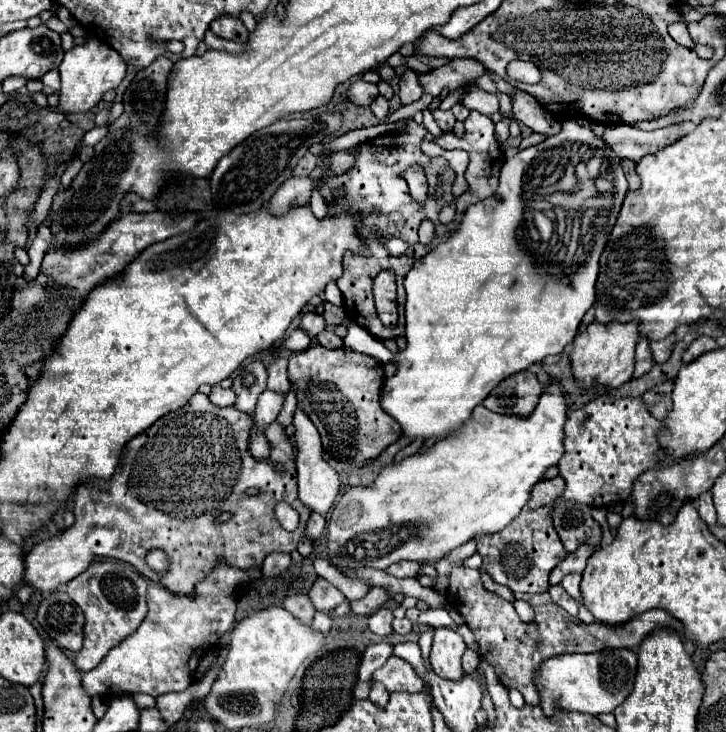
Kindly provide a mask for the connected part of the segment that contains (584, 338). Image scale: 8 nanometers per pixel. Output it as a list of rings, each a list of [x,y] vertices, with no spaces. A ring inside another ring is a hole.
[[[592,322],[588,324],[586,332],[580,332],[574,338],[574,350],[570,354],[572,360],[572,370],[574,370],[574,378],[578,382],[578,386],[586,388],[586,386],[612,386],[618,388],[622,386],[626,380],[632,378],[634,374],[634,350],[640,338],[640,324],[634,322],[610,322],[610,324],[602,324],[602,322]]]

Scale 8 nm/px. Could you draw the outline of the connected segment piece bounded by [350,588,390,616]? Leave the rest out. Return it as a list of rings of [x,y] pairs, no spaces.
[[[370,588],[370,592],[360,598],[360,600],[352,600],[350,602],[350,610],[354,614],[360,614],[360,616],[368,616],[372,612],[376,612],[382,604],[386,604],[390,598],[386,596],[386,590],[384,588]]]

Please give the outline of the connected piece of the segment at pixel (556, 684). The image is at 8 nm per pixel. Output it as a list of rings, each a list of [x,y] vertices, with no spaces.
[[[608,648],[596,654],[562,654],[540,664],[536,684],[542,692],[542,710],[552,714],[558,704],[564,710],[584,712],[598,716],[602,712],[614,712],[622,700],[632,692],[636,678],[636,654],[628,648]]]

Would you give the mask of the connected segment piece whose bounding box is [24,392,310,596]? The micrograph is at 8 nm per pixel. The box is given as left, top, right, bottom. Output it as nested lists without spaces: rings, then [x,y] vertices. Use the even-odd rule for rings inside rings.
[[[196,392],[196,394],[190,398],[188,404],[184,404],[184,406],[182,406],[180,410],[176,410],[176,412],[168,412],[168,414],[162,416],[158,422],[154,422],[146,432],[142,432],[140,436],[134,436],[134,438],[124,446],[122,456],[120,456],[120,464],[116,466],[116,472],[112,474],[112,478],[110,478],[108,482],[106,482],[106,480],[100,480],[100,478],[94,478],[94,480],[88,478],[88,482],[78,484],[76,494],[74,494],[74,516],[76,516],[74,526],[72,526],[72,528],[66,528],[66,530],[64,530],[60,536],[56,536],[56,538],[48,538],[48,540],[36,544],[36,546],[26,554],[26,558],[24,558],[24,568],[26,568],[26,566],[28,566],[28,568],[26,568],[26,574],[24,574],[24,582],[26,582],[32,590],[36,590],[36,592],[52,592],[52,590],[58,590],[58,588],[62,588],[66,582],[70,582],[72,578],[76,578],[78,574],[82,574],[82,572],[88,568],[88,564],[92,562],[92,556],[118,558],[118,560],[124,560],[124,562],[132,564],[132,566],[140,572],[140,562],[144,560],[144,554],[146,554],[150,548],[162,548],[162,550],[166,550],[168,556],[170,556],[170,572],[166,572],[164,576],[158,576],[156,572],[140,572],[140,574],[142,574],[144,578],[148,578],[148,580],[152,580],[154,584],[164,586],[164,588],[170,590],[170,592],[178,592],[178,594],[184,594],[184,596],[192,596],[194,586],[196,586],[198,582],[206,580],[206,576],[212,572],[212,568],[216,568],[222,560],[226,560],[228,566],[234,566],[234,568],[240,568],[240,570],[252,570],[252,568],[256,568],[256,566],[262,566],[264,558],[266,558],[268,554],[272,554],[272,552],[294,552],[296,546],[298,546],[298,544],[304,540],[304,536],[306,536],[306,522],[308,522],[308,518],[310,518],[310,510],[308,510],[308,508],[304,510],[304,504],[298,500],[298,490],[296,490],[296,468],[294,468],[294,446],[292,446],[292,440],[286,436],[284,426],[278,424],[278,422],[274,422],[274,424],[270,426],[270,430],[266,430],[266,438],[268,438],[270,444],[272,444],[272,452],[270,452],[270,456],[268,456],[270,460],[262,460],[262,462],[260,462],[260,460],[254,460],[254,458],[250,456],[248,448],[246,448],[248,434],[250,434],[250,416],[248,416],[248,414],[238,412],[238,410],[232,408],[232,406],[230,406],[230,408],[218,408],[218,406],[214,406],[214,404],[208,400],[206,394]],[[248,488],[258,488],[260,492],[254,494],[254,496],[246,496],[244,492],[246,492]],[[282,500],[288,502],[292,508],[296,508],[298,514],[300,514],[300,526],[298,526],[294,532],[286,532],[286,530],[278,524],[278,520],[274,518],[274,506],[276,506],[278,502],[282,502]],[[220,512],[230,512],[230,514],[232,514],[230,524],[214,526],[214,516],[220,514]]]

